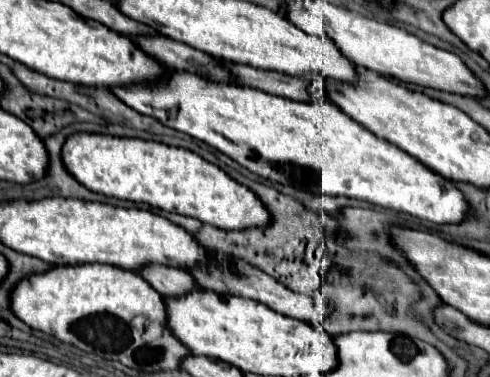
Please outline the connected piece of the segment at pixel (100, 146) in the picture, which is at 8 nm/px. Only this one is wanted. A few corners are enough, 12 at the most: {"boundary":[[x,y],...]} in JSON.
{"boundary":[[73,134],[63,162],[111,198],[223,230],[271,224],[253,190],[185,148]]}

